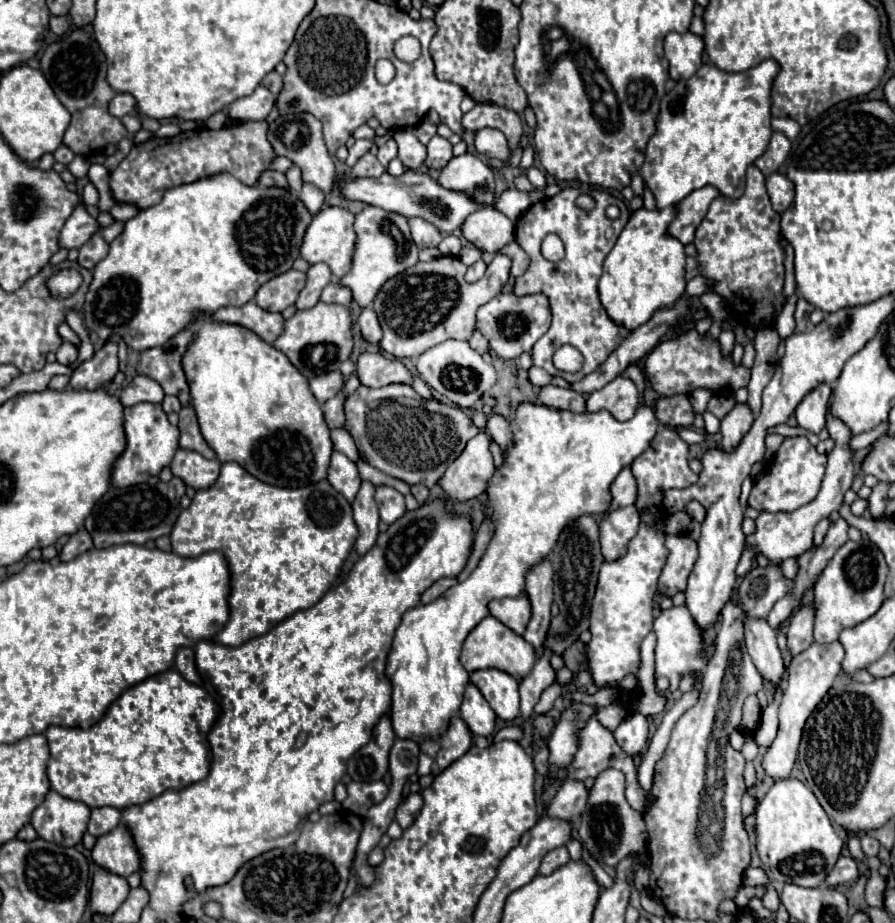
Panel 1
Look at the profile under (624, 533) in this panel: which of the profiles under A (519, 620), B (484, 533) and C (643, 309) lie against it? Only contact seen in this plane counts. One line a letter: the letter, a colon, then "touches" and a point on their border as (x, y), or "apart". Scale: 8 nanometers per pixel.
A: apart
B: apart
C: apart

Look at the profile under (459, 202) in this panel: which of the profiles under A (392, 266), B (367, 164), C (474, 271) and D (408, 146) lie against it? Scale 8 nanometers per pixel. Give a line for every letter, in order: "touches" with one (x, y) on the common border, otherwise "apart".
A: touches (387, 210)
B: touches (369, 177)
C: apart
D: touches (412, 169)

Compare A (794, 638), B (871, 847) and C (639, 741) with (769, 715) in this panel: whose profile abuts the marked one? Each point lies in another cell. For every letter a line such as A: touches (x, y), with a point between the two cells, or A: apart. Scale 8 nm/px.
A: apart
B: apart
C: apart

